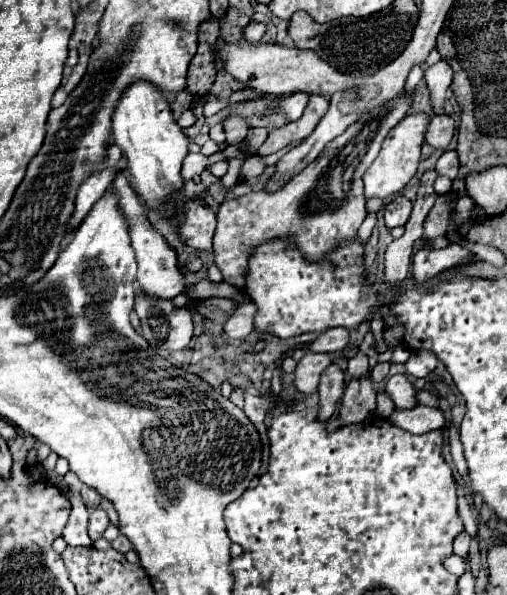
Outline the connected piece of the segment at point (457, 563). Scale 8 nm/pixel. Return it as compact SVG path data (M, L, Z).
M450 555L450 557L446 559L446 569L448 569L450 573L454 573L456 577L462 577L462 575L468 571L468 563L466 563L466 559L462 559L462 557L458 557L458 555Z

